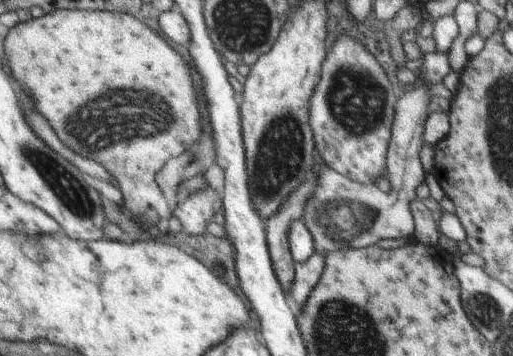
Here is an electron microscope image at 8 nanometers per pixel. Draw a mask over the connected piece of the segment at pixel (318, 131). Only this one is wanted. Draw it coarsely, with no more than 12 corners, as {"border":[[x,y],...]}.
{"border":[[340,34],[308,104],[315,152],[360,184],[385,175],[398,99]]}

